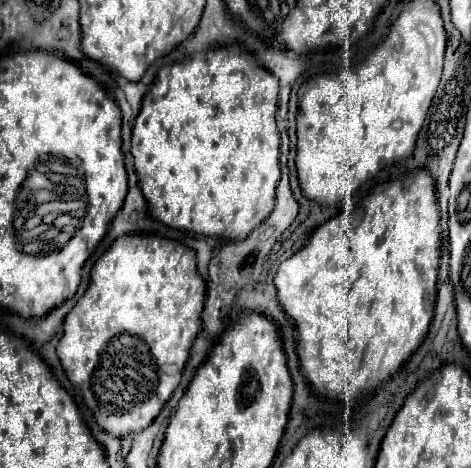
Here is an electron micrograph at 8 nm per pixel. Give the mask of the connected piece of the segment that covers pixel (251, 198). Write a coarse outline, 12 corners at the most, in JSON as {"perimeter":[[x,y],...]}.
{"perimeter":[[166,65],[132,155],[148,215],[244,239],[280,179],[278,79]]}

